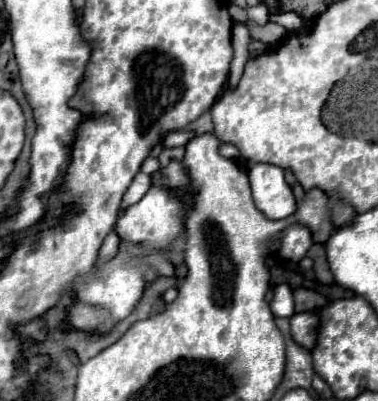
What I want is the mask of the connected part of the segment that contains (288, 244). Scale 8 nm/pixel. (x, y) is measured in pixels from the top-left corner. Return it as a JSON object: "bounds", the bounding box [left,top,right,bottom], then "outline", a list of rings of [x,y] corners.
{"bounds":[280,225,312,261],"outline":[[[290,225],[288,229],[284,229],[282,233],[282,243],[280,243],[280,255],[284,259],[290,259],[290,261],[300,261],[308,247],[312,245],[312,235],[310,235],[310,229],[304,227],[304,225]]]}

